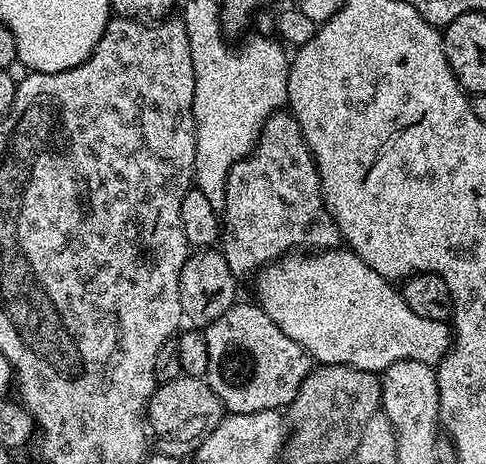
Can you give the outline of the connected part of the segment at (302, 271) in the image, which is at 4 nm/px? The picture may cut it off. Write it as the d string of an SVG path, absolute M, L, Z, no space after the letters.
M345 246L314 250L309 254L283 254L257 273L259 308L317 361L318 364L349 364L365 372L381 374L392 362L415 360L437 366L452 347L452 328L445 320L420 318L404 302L401 291L385 280L368 262Z

